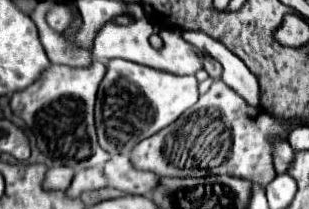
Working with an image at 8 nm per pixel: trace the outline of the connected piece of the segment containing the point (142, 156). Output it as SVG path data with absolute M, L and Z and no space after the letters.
M204 56L204 70L214 80L210 90L202 94L200 100L190 110L186 110L174 124L170 124L168 128L136 144L130 152L130 162L134 164L134 168L150 170L158 176L180 176L182 178L182 176L206 176L206 174L230 174L230 176L246 178L250 182L262 182L262 184L268 182L274 176L274 168L272 168L272 152L270 152L270 144L266 136L284 134L282 126L274 118L270 118L270 114L266 114L264 110L248 106L246 100L238 92L226 86L226 82L222 80L222 66L214 58Z

